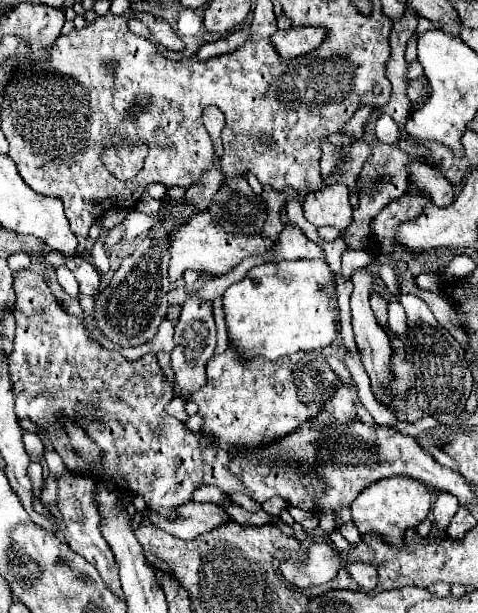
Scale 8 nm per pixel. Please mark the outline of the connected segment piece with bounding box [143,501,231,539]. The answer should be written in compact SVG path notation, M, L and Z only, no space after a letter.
M189 501L187 505L177 507L177 519L169 521L163 515L149 511L143 515L143 519L151 521L153 525L161 527L163 531L181 537L181 539L195 539L201 533L207 533L215 529L217 525L225 525L231 521L227 511L215 503L195 503Z

